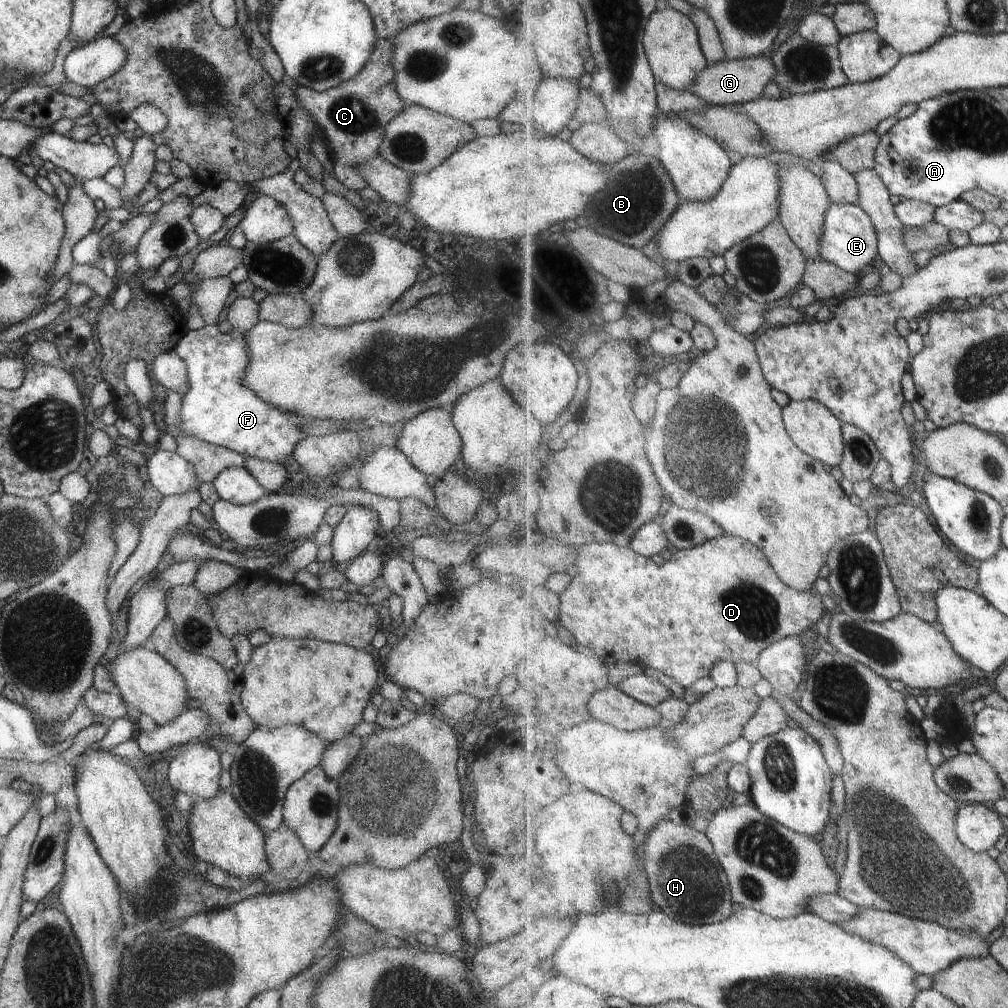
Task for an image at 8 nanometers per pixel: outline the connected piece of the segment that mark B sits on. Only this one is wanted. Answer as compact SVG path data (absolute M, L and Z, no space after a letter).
M631 154L609 168L608 183L588 204L589 224L603 236L641 249L653 241L672 218L682 200L672 176L657 155Z

